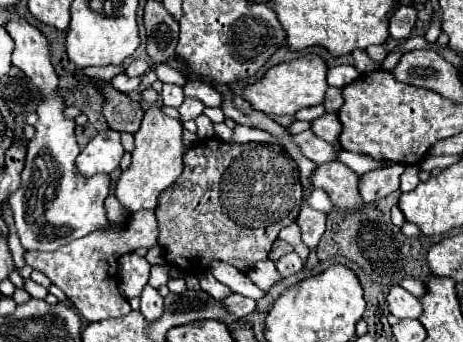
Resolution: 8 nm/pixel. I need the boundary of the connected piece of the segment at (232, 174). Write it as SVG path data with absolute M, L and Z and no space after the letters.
M214 136L188 148L184 154L184 172L168 190L164 190L164 194L160 194L156 206L160 226L158 246L164 248L166 262L176 266L176 270L184 270L184 276L196 278L206 274L216 260L232 264L240 272L252 270L256 262L268 258L280 230L294 224L300 214L304 188L298 172L294 158L280 144L226 144Z

